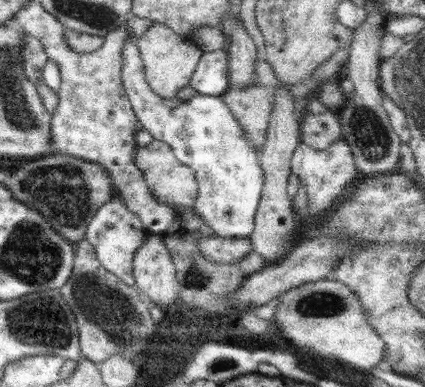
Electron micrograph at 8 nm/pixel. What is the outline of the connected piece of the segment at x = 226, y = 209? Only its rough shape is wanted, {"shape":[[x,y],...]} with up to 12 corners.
{"shape":[[126,36],[121,79],[140,129],[194,170],[216,235],[250,237],[260,151],[220,96],[166,100]]}

